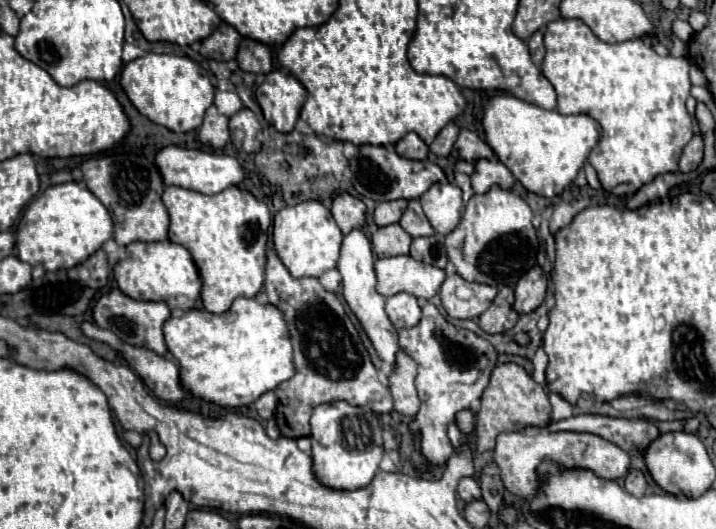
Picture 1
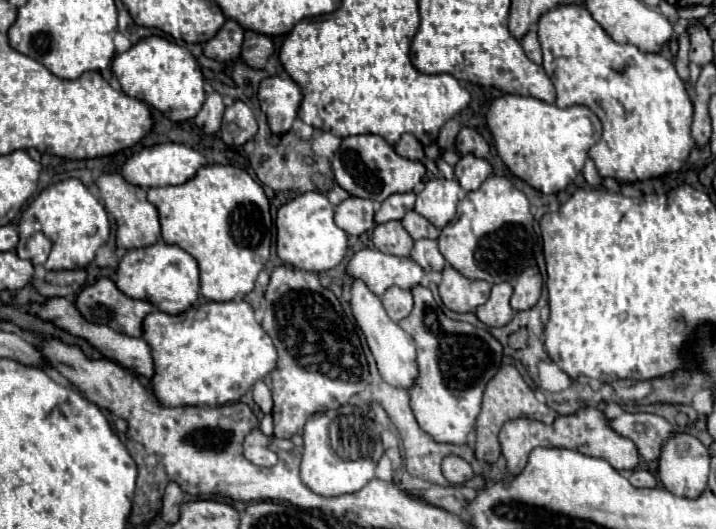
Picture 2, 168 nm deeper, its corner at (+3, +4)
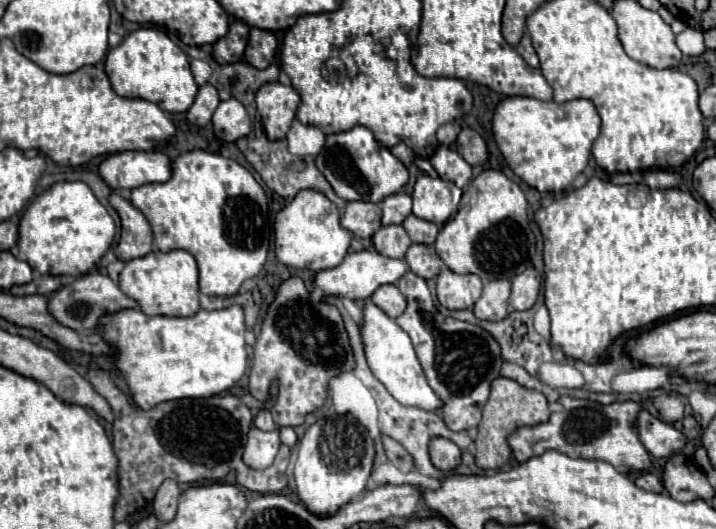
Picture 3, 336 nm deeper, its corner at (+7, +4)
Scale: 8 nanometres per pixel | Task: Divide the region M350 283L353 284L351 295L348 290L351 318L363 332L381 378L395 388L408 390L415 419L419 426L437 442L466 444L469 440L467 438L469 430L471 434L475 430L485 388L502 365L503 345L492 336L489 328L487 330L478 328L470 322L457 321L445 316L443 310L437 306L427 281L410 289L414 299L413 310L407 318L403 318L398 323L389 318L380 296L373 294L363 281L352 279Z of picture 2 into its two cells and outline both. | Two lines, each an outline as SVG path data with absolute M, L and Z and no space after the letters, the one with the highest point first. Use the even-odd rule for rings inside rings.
M352 279L350 283L353 284L351 295L348 290L350 310L352 310L351 318L363 332L381 378L395 388L405 390L412 388L419 377L414 338L405 332L397 322L389 318L387 311L383 308L380 296L373 294L363 281Z
M425 281L410 289L414 299L413 310L407 318L398 322L399 326L414 338L416 345L419 377L415 385L408 389L411 409L419 426L437 442L462 445L469 440L469 430L471 434L475 430L485 388L502 365L504 348L499 340L492 336L489 328L478 328L470 322L457 321L445 316L443 310L437 306L428 283Z

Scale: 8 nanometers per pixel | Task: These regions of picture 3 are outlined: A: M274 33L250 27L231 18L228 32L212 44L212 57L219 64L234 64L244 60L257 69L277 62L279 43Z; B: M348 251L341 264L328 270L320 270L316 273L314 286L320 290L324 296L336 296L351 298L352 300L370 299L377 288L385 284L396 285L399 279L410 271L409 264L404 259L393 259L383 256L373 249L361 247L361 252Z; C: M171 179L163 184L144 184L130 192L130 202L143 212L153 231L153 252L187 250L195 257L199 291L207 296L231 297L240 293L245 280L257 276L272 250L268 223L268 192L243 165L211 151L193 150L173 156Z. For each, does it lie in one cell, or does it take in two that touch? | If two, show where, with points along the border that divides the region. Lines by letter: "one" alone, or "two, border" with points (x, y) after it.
A: two, border (250, 27), (243, 50), (243, 59)
B: one
C: one

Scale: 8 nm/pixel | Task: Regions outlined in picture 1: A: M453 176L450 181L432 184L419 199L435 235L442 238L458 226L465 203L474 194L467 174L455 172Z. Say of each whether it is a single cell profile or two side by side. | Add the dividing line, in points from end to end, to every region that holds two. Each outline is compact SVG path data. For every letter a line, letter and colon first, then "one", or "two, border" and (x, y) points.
A: two, border (451, 181), (461, 190), (462, 199), (465, 202)

